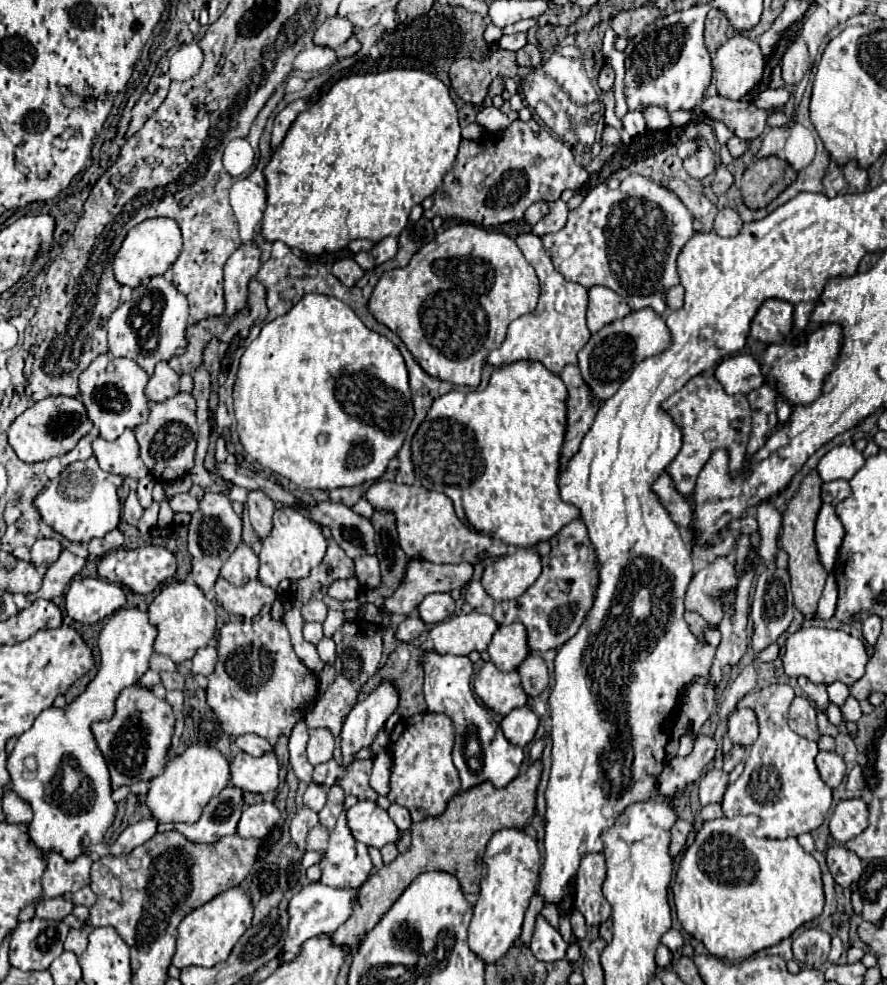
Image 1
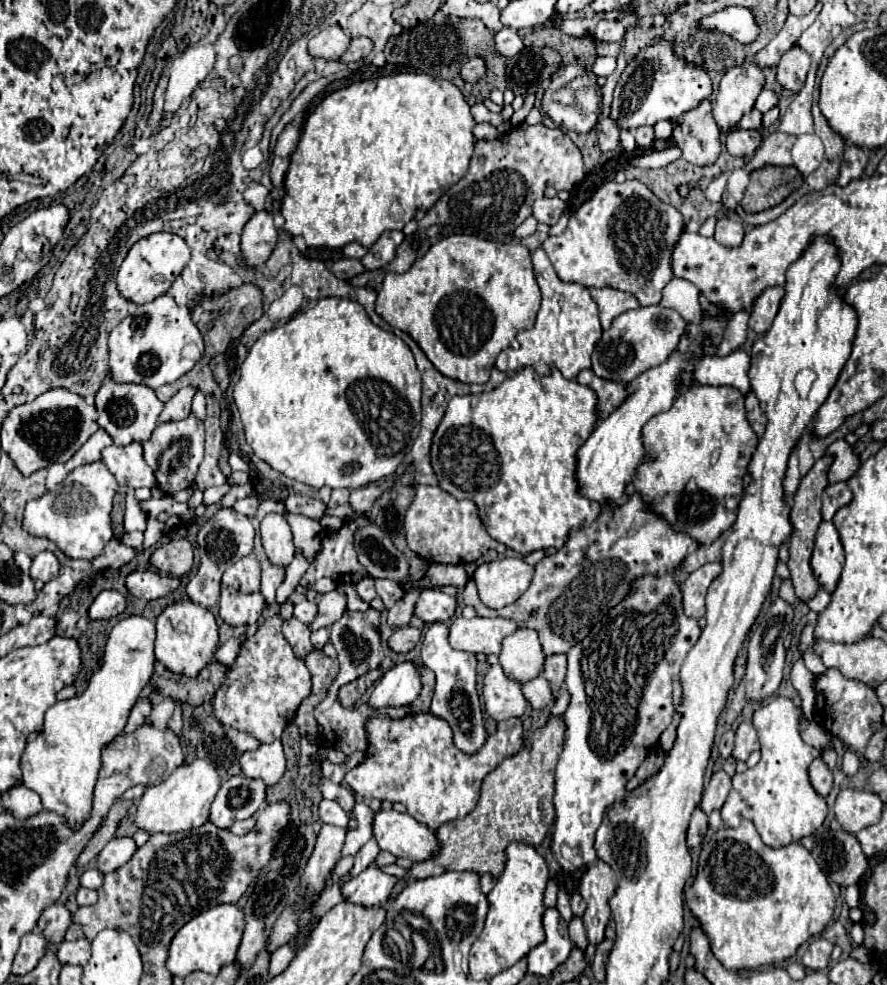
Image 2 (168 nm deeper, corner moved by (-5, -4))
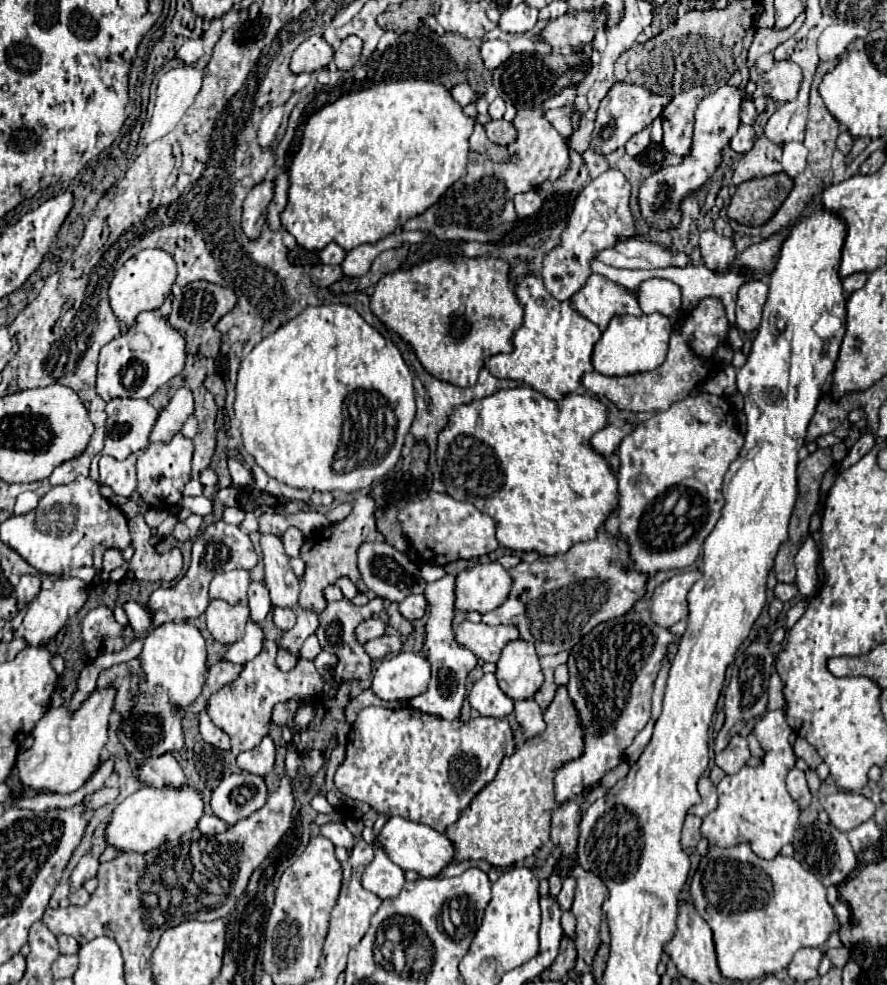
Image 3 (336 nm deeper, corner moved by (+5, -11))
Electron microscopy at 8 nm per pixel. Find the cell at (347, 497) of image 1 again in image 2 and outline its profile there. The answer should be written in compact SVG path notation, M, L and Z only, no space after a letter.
M336 489L336 491L332 491L328 507L334 509L338 505L344 505L344 503L348 503L348 497L350 497L350 489Z

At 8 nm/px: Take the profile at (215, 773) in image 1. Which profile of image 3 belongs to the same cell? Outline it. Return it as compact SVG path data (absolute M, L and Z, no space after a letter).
M144 786L114 808L112 820L106 826L106 844L114 846L120 852L144 854L158 848L164 842L182 836L184 832L194 830L202 814L204 814L202 798L190 786L178 790Z

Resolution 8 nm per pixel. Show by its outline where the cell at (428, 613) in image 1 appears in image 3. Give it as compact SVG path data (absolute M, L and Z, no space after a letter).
M420 594L420 596L410 596L410 598L404 598L400 604L398 604L398 610L400 614L406 618L406 620L416 620L416 618L422 618L424 610L426 610L426 598Z

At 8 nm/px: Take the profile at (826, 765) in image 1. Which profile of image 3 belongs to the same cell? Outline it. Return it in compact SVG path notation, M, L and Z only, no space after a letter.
M792 768L792 770L788 772L788 778L786 778L786 780L788 780L788 792L790 792L792 800L798 804L798 808L800 808L800 810L808 808L808 804L810 804L810 800L812 800L812 794L810 794L810 790L808 790L804 772L798 770L798 768Z

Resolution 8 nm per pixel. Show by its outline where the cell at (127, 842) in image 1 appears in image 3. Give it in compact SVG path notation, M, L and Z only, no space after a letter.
M90 854L82 856L80 862L76 864L76 868L72 870L72 876L70 876L70 894L76 892L86 880L94 878L96 872L98 872L98 866L100 866L100 864L98 864L98 858L94 858L94 856L90 856Z

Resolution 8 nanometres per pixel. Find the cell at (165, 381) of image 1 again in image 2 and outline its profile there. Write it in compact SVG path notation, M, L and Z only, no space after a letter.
M182 387L172 399L164 403L164 409L160 413L160 421L176 421L184 419L184 415L190 413L190 403L194 397L196 389L194 387Z

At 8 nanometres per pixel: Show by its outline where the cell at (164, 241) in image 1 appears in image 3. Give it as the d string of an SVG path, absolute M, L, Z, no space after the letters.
M142 250L134 258L130 258L114 276L110 284L110 306L120 322L132 326L138 314L146 310L158 310L164 300L170 296L170 288L176 280L176 262L170 254L162 250Z

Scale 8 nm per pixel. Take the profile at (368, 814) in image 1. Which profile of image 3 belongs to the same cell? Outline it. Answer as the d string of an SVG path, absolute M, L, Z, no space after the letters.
M394 816L394 818L390 818L390 820L384 824L378 842L382 842L382 848L386 850L388 858L390 858L392 862L396 862L402 870L414 870L414 872L418 872L418 874L424 876L424 878L434 878L434 876L438 876L438 874L454 860L454 854L456 854L456 848L454 848L454 844L448 840L446 834L436 832L436 830L430 828L430 826L416 824L416 822L412 822L412 820L400 818L400 816Z

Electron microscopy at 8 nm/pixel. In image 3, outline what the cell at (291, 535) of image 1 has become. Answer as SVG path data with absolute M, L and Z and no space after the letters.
M252 582L252 584L250 584L250 590L248 590L248 600L250 600L250 602L248 602L250 620L260 624L260 622L268 616L270 608L272 608L266 586L264 586L262 582Z

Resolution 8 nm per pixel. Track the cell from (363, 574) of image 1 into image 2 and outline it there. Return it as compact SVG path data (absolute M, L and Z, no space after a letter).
M374 579L374 585L376 585L376 593L378 593L378 597L382 597L386 609L390 609L396 603L396 599L400 599L404 595L404 589L392 579Z

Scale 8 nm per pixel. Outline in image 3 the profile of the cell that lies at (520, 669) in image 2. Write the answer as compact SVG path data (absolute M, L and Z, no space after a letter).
M514 640L506 644L496 666L498 684L514 702L534 698L544 682L540 658L534 646L530 646L526 640Z

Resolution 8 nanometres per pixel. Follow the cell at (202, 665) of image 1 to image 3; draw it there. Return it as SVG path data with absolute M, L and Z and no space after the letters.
M248 622L244 638L238 640L238 642L234 642L234 644L230 644L224 658L230 660L230 662L234 662L234 664L246 664L254 656L260 654L262 642L264 642L262 628L258 624L254 624L254 622Z

